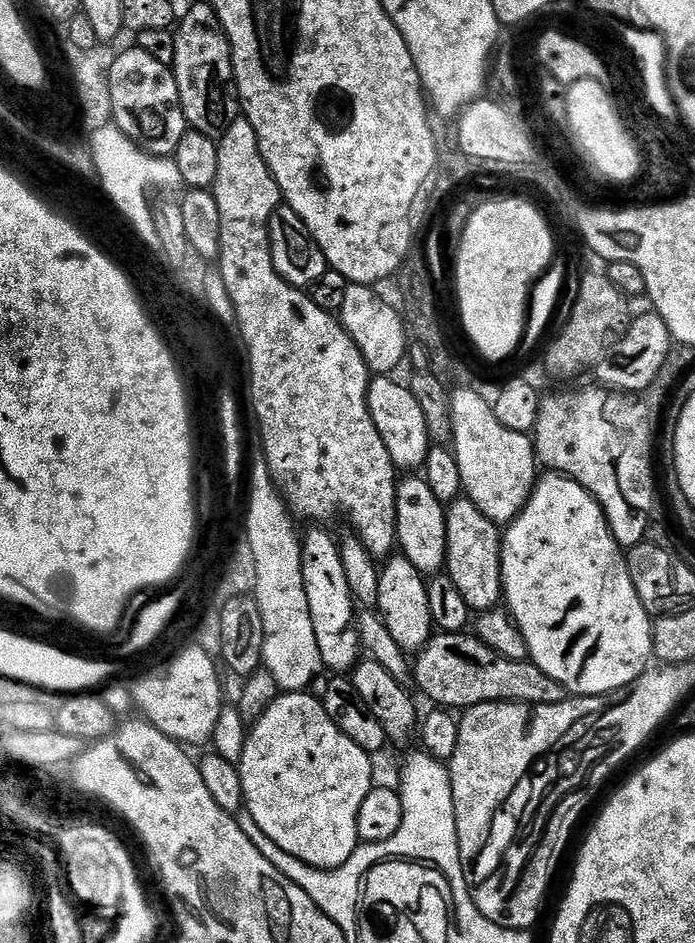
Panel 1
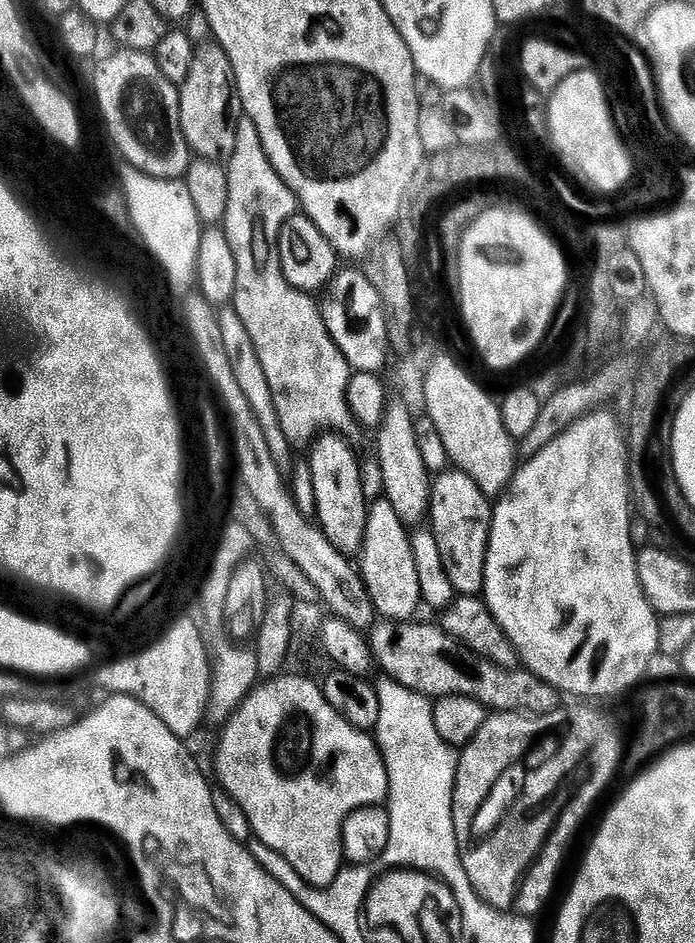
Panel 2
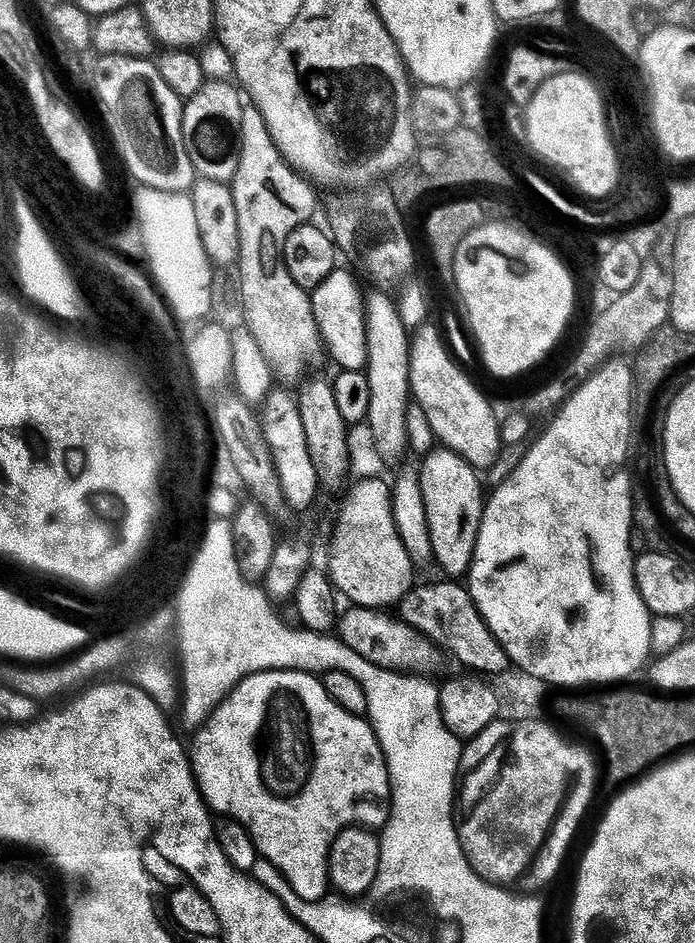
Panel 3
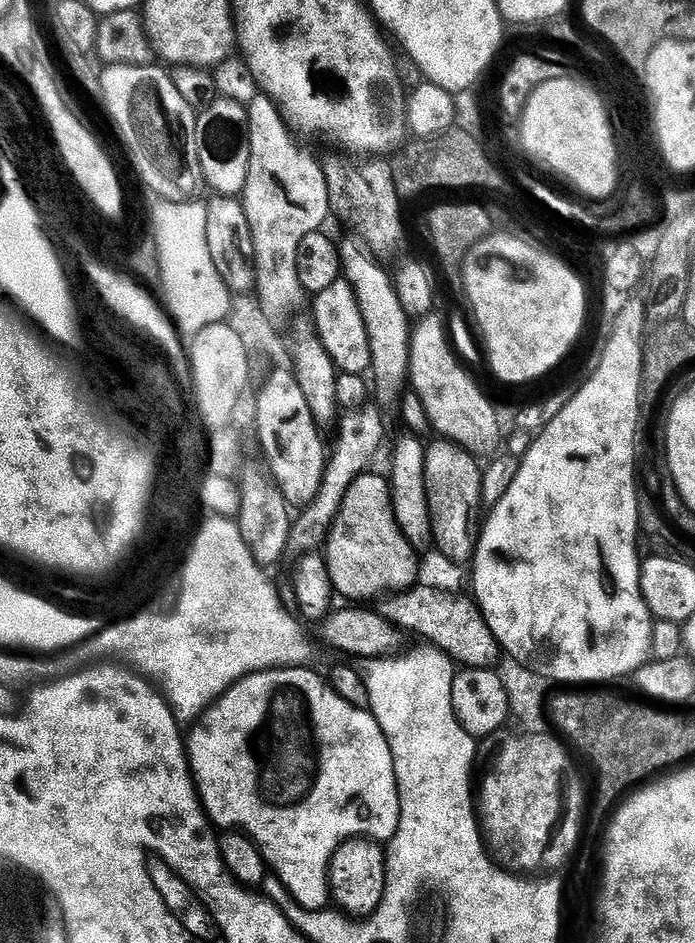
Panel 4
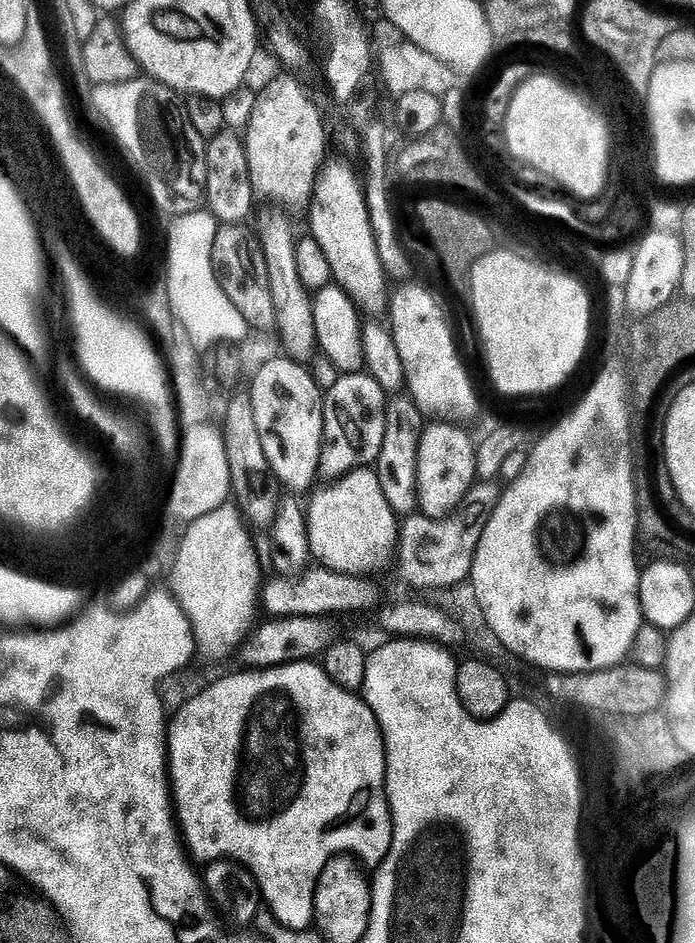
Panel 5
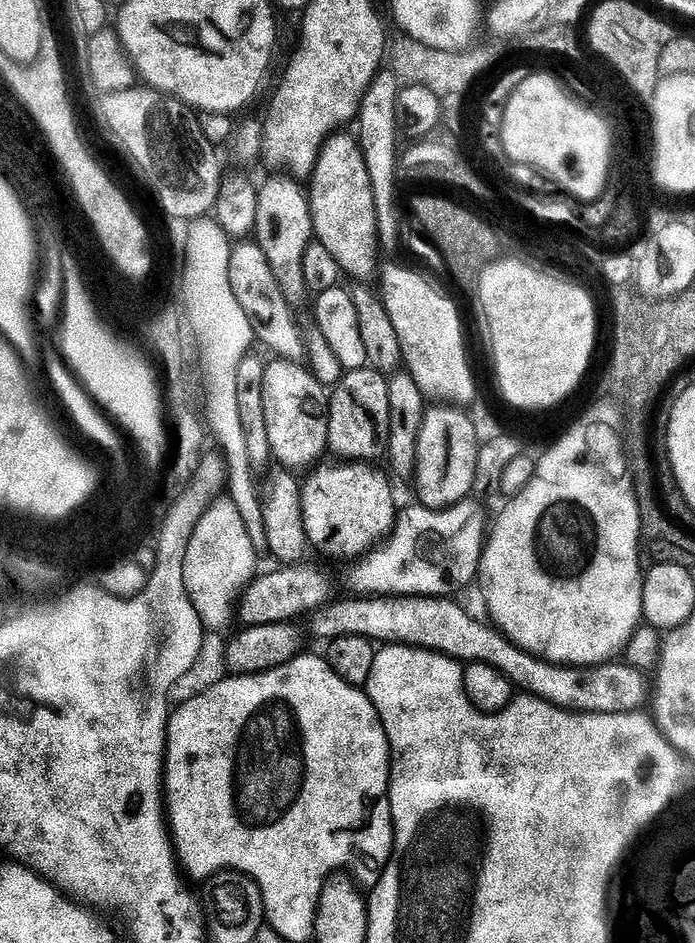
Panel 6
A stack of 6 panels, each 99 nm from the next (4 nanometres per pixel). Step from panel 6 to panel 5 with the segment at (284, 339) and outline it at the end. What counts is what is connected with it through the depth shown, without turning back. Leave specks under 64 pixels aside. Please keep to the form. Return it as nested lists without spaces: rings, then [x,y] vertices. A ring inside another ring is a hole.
[[[221,223],[214,238],[213,268],[227,297],[234,302],[242,317],[254,330],[272,330],[276,326],[274,294],[270,294],[270,278],[266,270],[264,245],[259,235],[248,229],[247,223]]]

